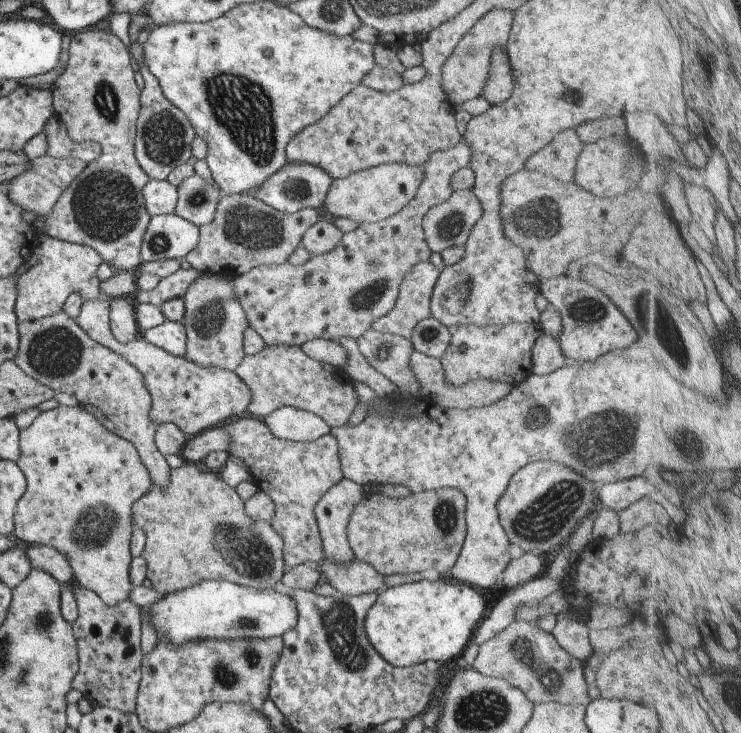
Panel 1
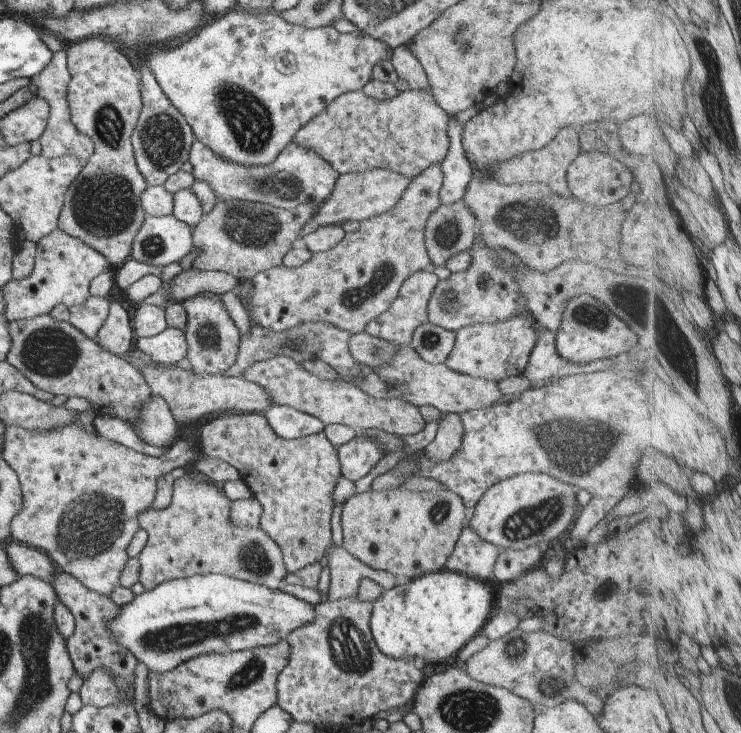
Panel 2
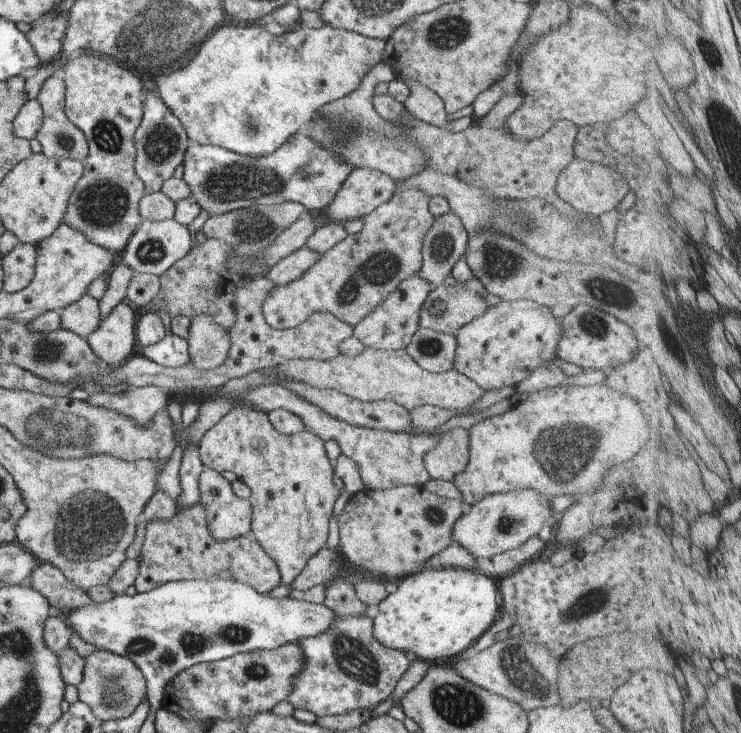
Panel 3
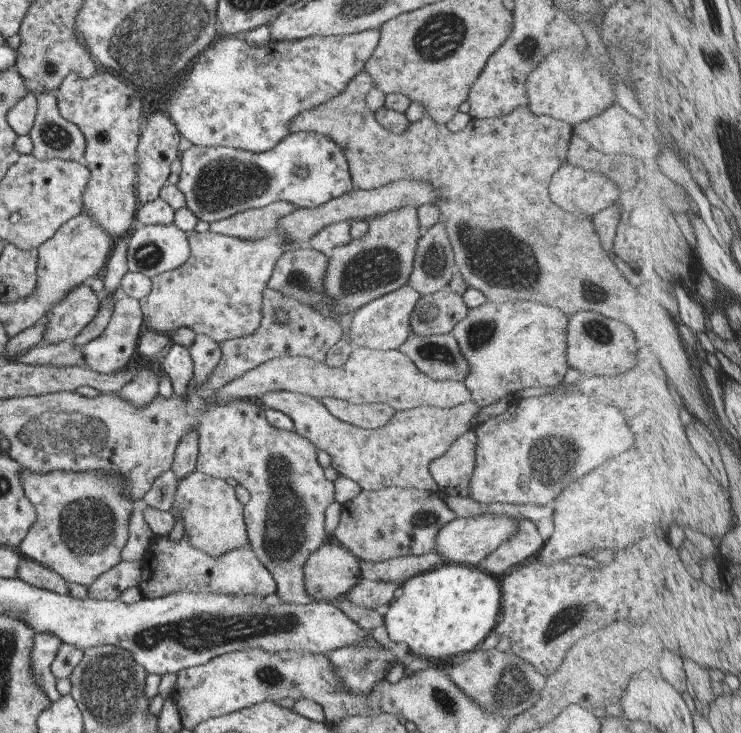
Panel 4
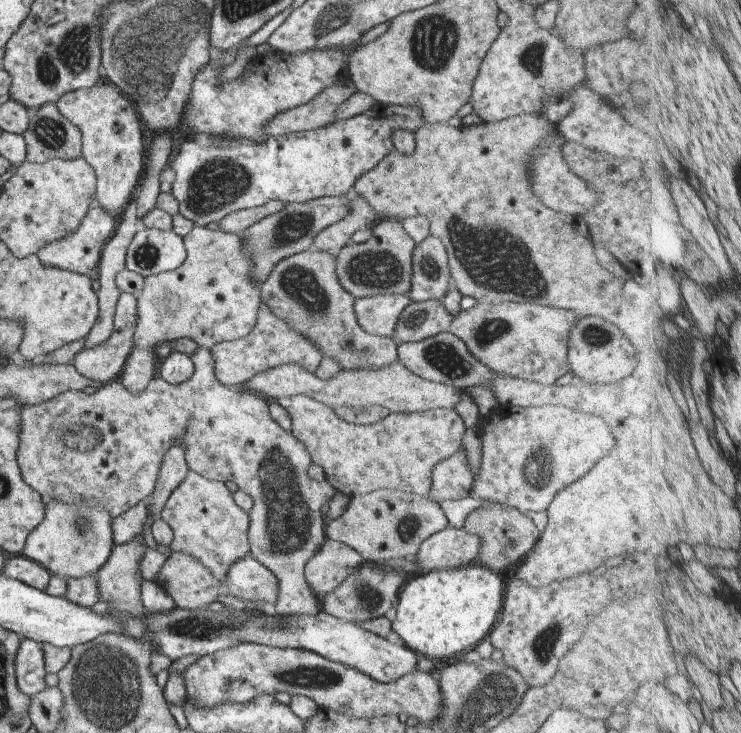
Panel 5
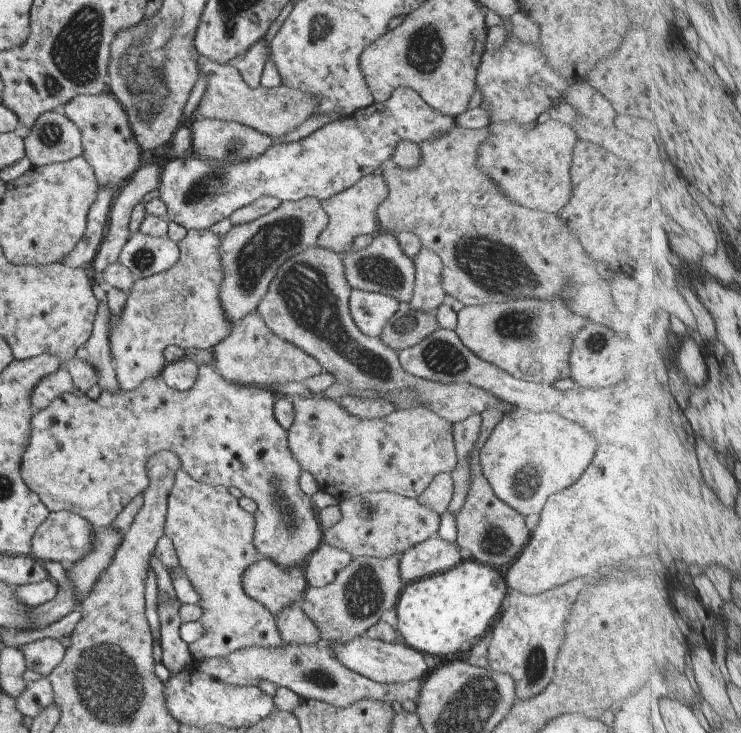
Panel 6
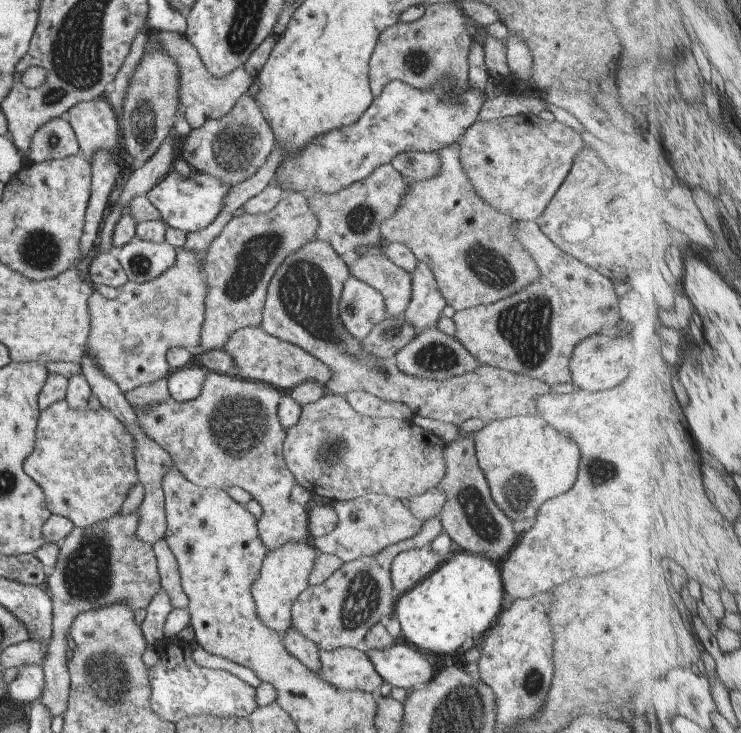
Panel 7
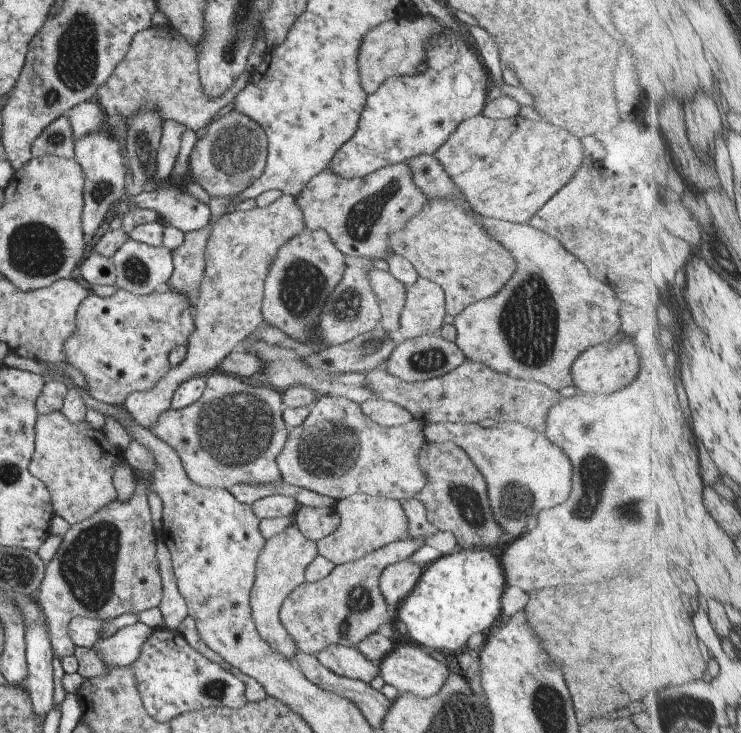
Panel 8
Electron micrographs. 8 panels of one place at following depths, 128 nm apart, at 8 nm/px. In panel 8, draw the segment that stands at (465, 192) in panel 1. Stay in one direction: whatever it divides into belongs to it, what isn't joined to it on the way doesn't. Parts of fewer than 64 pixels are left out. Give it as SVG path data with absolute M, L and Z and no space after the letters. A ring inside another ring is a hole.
M418 277L405 288L405 300L398 318L399 335L414 339L438 333L443 326L444 294L434 282Z

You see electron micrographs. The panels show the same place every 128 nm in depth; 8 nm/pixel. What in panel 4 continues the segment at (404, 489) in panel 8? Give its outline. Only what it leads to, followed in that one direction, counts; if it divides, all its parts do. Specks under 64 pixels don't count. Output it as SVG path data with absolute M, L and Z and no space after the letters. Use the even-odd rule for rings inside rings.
M273 391L257 402L265 409L275 409L286 414L291 419L293 432L306 438L317 452L325 452L336 474L355 482L361 491L399 487L436 494L439 494L439 490L428 471L429 463L439 458L460 434L469 430L469 422L479 410L471 400L448 409L417 407L395 411L382 427L362 429L336 419L320 399L309 395Z

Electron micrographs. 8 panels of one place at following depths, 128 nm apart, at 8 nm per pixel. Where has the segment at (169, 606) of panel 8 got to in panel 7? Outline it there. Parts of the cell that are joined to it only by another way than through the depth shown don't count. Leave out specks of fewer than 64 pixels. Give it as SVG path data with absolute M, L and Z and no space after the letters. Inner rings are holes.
M162 538L151 545L160 578L160 588L167 594L172 608L187 609L188 600L181 590L177 563L173 553Z

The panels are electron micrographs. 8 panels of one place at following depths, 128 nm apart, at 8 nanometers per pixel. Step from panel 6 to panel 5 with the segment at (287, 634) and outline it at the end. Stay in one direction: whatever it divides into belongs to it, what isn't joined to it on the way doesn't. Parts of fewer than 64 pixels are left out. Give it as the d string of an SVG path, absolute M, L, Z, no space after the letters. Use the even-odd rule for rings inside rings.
M197 348L190 360L193 374L177 386L164 383L161 378L151 378L145 390L130 394L116 379L105 383L93 394L66 391L44 404L21 407L15 454L21 479L43 502L57 500L65 504L99 506L107 510L109 518L116 518L148 498L165 452L172 446L181 446L189 471L208 480L233 482L240 492L251 498L252 506L247 512L249 556L267 568L278 582L275 614L311 616L319 609L317 597L306 584L304 567L326 539L326 519L321 506L335 496L335 488L329 482L315 482L307 476L311 458L299 440L271 420L267 400L251 391L220 385L214 376L214 361L209 349Z

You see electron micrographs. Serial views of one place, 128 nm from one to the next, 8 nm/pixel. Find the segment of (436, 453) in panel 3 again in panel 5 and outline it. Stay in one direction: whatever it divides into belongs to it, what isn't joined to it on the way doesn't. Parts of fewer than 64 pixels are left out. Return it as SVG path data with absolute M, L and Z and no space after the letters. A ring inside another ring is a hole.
M459 446L455 454L441 460L432 469L432 484L428 498L435 503L466 498L472 490L473 480L463 448Z

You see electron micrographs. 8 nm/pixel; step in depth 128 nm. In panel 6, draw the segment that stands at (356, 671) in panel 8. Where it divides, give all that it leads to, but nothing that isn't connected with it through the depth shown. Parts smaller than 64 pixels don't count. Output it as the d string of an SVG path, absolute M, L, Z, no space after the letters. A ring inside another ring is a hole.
M285 645L277 648L245 647L224 657L211 657L192 663L202 673L232 685L257 685L257 680L269 680L276 687L288 688L301 699L313 699L335 705L337 708L348 707L359 699L371 699L389 703L412 700L416 704L420 692L421 680L403 683L378 683L361 676L359 673L341 664L331 649L325 645Z

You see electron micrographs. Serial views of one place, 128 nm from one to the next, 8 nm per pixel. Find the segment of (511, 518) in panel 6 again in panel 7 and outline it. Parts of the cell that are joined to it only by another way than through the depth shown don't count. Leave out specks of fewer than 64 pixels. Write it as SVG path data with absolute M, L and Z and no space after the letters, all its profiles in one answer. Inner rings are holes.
M455 439L450 441L443 447L442 459L444 462L444 473L442 479L436 484L436 488L443 492L446 496L446 504L443 504L441 510L438 512L438 519L440 520L440 528L445 530L446 534L459 548L466 553L474 555L483 555L493 562L499 560L501 556L511 550L514 545L517 534L513 533L511 527L512 520L507 518L490 497L488 484L486 478L483 477L481 469L478 467L476 456L474 453L473 443L469 439Z

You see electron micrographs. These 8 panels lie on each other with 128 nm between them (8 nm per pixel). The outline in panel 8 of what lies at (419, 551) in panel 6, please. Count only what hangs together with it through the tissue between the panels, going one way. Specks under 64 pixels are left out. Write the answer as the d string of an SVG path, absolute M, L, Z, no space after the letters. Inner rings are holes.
M401 561L386 566L381 572L378 587L385 604L395 610L415 586L423 568L418 564Z

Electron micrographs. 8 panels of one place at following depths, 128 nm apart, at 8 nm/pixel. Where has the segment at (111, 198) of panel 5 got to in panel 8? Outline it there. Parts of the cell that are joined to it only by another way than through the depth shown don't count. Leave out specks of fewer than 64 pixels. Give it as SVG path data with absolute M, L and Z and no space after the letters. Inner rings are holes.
M94 99L76 104L65 115L72 128L74 139L99 131L109 123L102 108Z

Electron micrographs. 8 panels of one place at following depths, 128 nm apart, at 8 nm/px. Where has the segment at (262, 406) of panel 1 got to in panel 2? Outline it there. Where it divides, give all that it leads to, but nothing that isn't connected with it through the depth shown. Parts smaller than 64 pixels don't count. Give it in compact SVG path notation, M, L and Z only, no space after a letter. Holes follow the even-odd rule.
M279 355L254 362L242 374L245 380L261 385L270 396L273 405L287 405L314 416L324 425L345 425L356 431L371 429L400 436L417 434L424 426L418 407L399 399L376 399L361 392L343 380L321 380L309 374L292 358Z

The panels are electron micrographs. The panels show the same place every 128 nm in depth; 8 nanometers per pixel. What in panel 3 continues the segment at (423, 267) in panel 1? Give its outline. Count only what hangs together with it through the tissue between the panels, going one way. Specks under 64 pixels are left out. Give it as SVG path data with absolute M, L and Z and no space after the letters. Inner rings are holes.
M416 274L402 280L391 294L388 294L371 312L367 313L357 324L352 334L363 346L370 349L396 351L404 349L418 329L418 316L425 297L431 286Z

